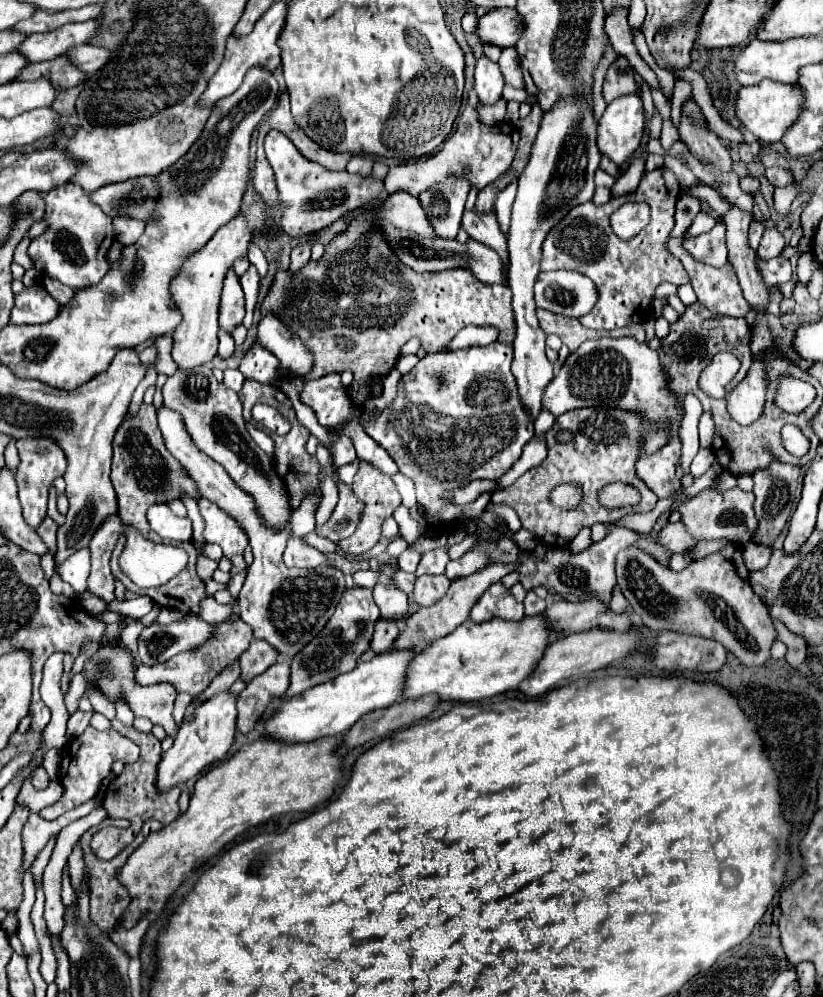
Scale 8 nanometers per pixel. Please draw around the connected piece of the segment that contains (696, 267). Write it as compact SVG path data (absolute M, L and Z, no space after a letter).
M669 238L667 247L669 251L678 258L688 276L690 276L690 284L698 296L698 302L704 304L710 312L714 314L724 314L724 316L744 316L746 312L752 310L752 306L744 300L742 296L742 290L740 290L740 284L738 284L738 278L734 274L734 268L728 264L724 268L712 268L712 266L706 265L702 262L694 260L691 255L683 249L682 238Z

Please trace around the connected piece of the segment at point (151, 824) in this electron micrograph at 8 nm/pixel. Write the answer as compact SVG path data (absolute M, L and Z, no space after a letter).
M106 818L100 826L94 826L94 828L90 828L90 832L84 832L84 836L82 836L82 848L84 848L84 862L86 862L86 870L90 872L90 888L92 888L92 918L94 918L94 922L102 928L102 930L114 930L116 928L116 924L118 924L118 920L120 920L120 914L124 912L124 908L130 904L130 896L128 896L128 892L126 892L126 888L118 882L118 878L116 878L116 872L120 870L120 866L128 860L128 856L144 842L144 838L148 836L148 834L152 834L152 832L156 832L156 830L160 830L162 828L162 824L158 822L158 820L146 820L144 822L144 826L142 826L142 830L140 830L140 834L136 836L136 840L126 848L126 850L122 850L122 854L118 856L118 858L114 858L114 860L110 860L110 862L100 862L98 858L96 858L96 854L92 852L92 848L90 848L90 840L92 840L92 834L94 832L98 832L100 828L104 828L104 826L118 826L120 824L120 820L110 820L110 818Z

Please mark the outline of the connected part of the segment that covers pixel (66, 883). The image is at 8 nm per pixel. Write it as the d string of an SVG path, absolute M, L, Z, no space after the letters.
M66 864L62 873L61 897L62 897L62 902L65 907L72 906L72 904L76 904L76 896L74 896L74 890L70 884L68 864Z

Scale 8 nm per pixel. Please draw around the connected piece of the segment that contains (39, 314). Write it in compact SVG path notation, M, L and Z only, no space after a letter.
M42 286L24 288L14 296L14 306L10 312L12 324L46 324L58 314L58 304Z

